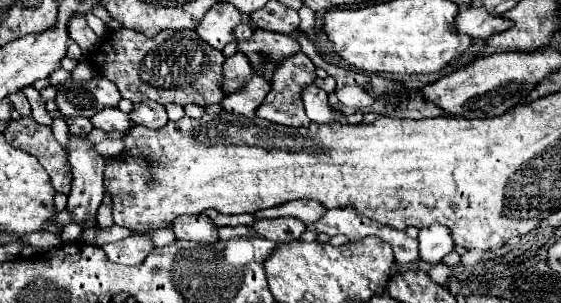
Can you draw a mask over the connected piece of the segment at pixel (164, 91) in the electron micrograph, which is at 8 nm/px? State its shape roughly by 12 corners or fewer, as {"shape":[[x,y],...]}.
{"shape":[[119,29],[89,55],[141,103],[219,103],[223,53],[195,31]]}

